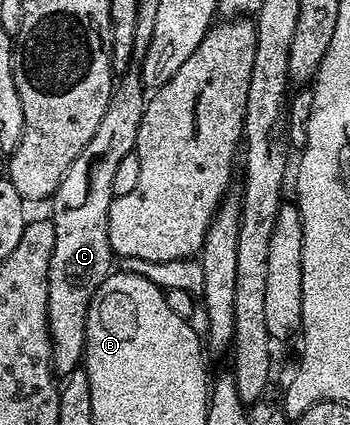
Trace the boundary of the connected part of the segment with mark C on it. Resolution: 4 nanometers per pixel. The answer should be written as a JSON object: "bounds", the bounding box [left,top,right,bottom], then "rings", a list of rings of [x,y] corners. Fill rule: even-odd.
{"bounds":[48,71,147,378],"rings":[[[127,71],[114,85],[108,110],[104,110],[96,134],[76,154],[76,162],[68,166],[68,174],[64,174],[52,197],[54,249],[48,266],[48,326],[54,371],[62,378],[83,363],[90,303],[112,271],[108,242],[108,210],[115,198],[112,182],[124,154],[137,149],[147,99],[141,75]]]}

